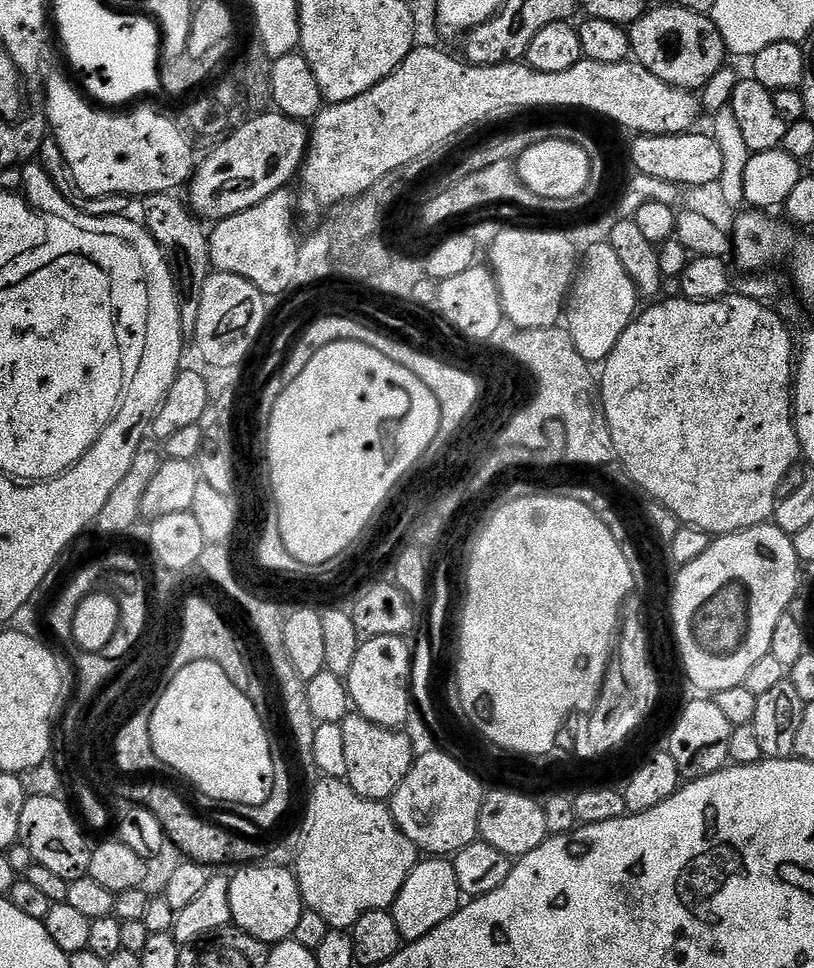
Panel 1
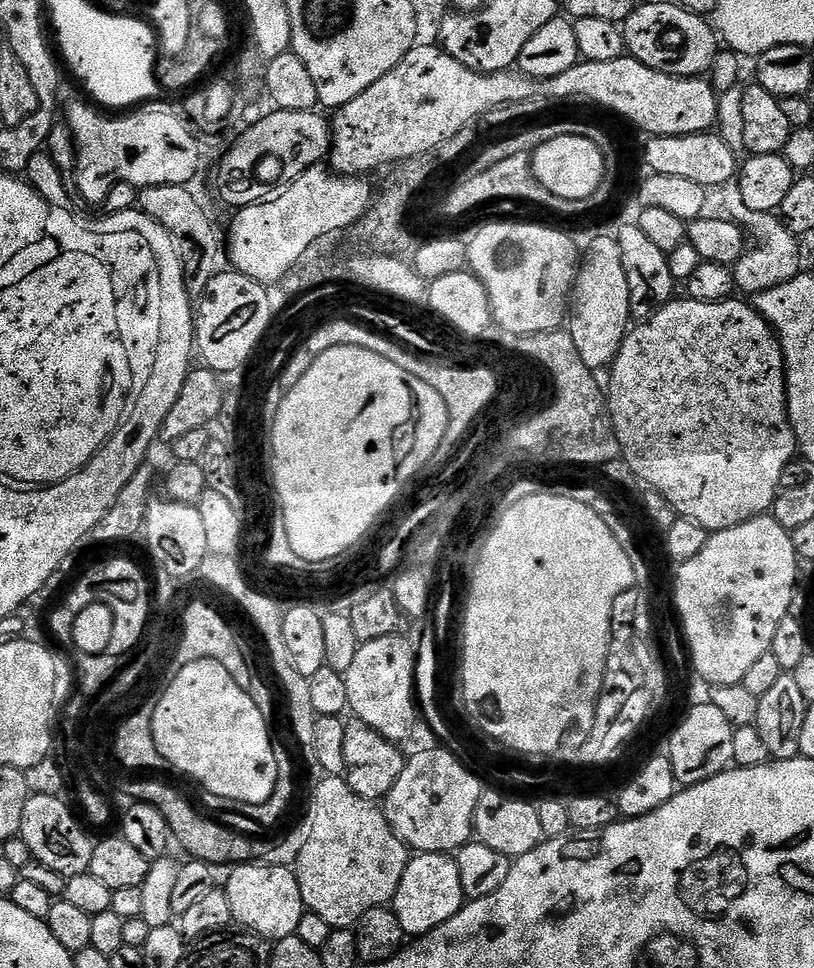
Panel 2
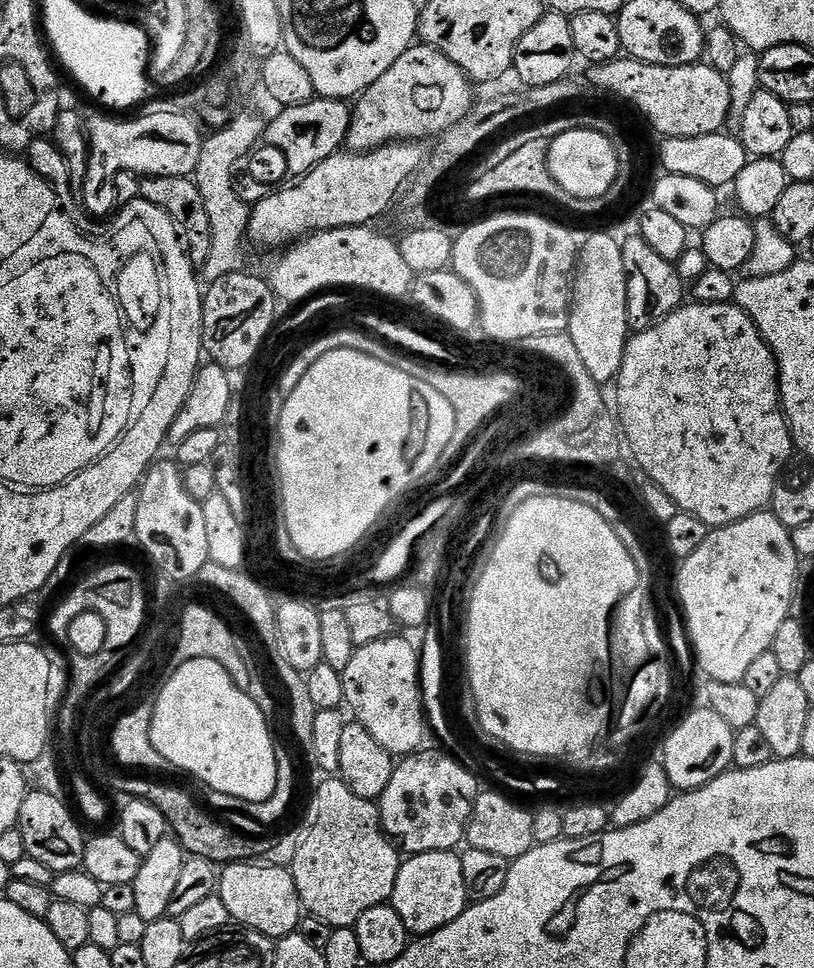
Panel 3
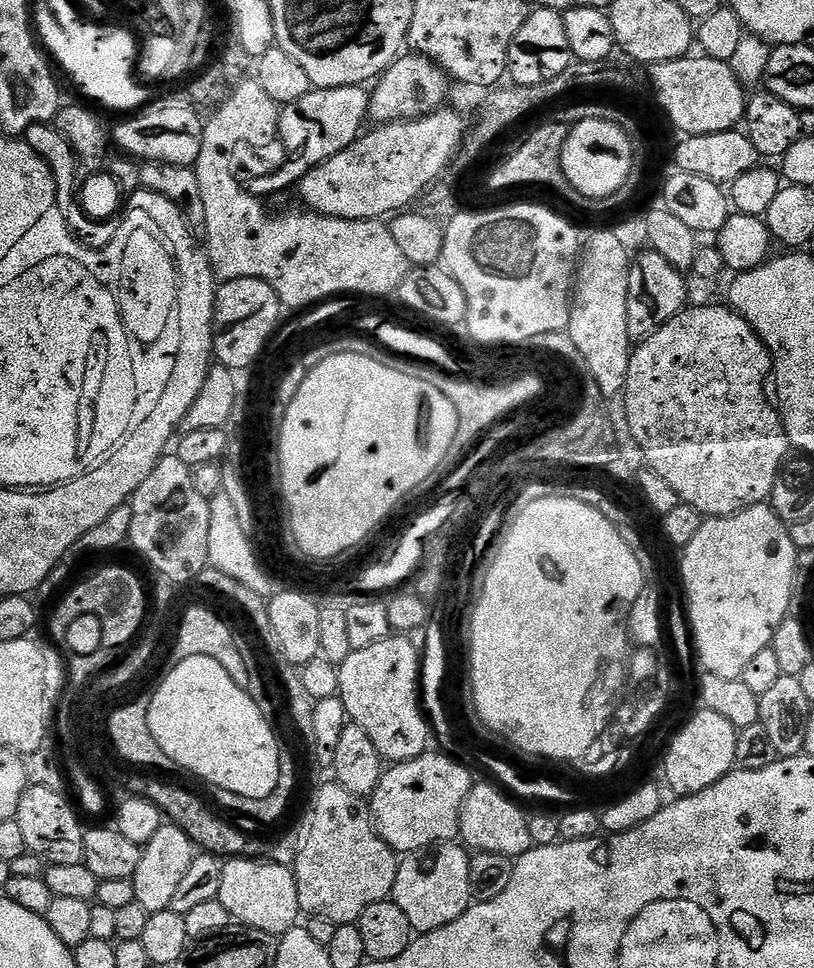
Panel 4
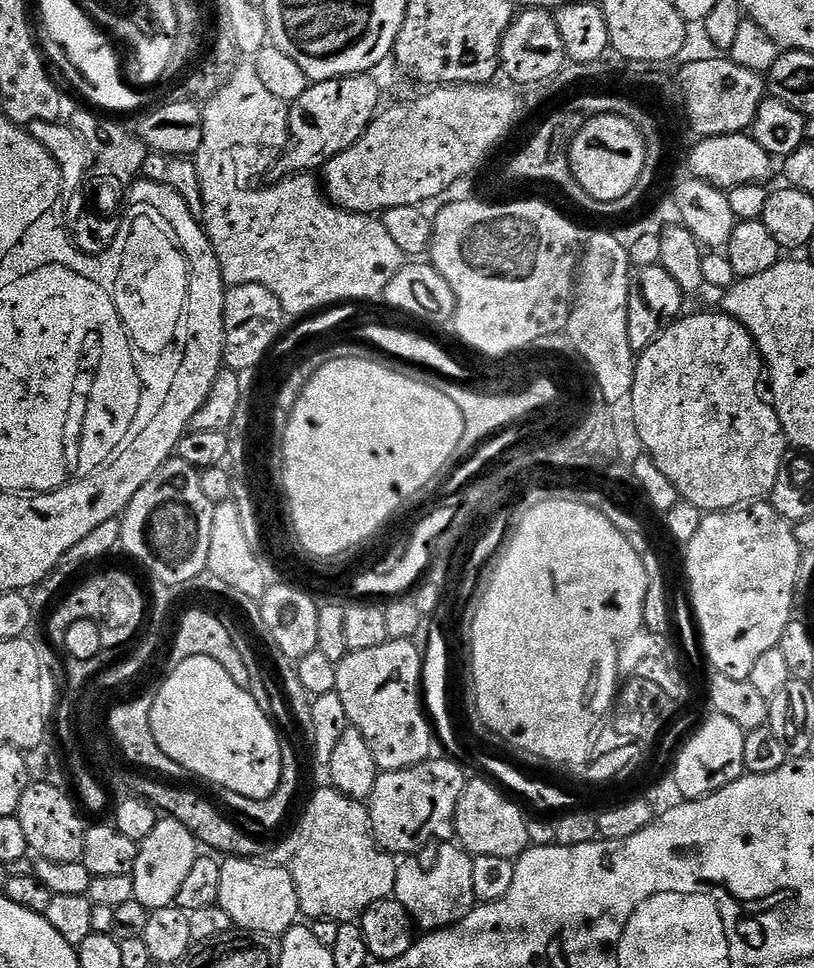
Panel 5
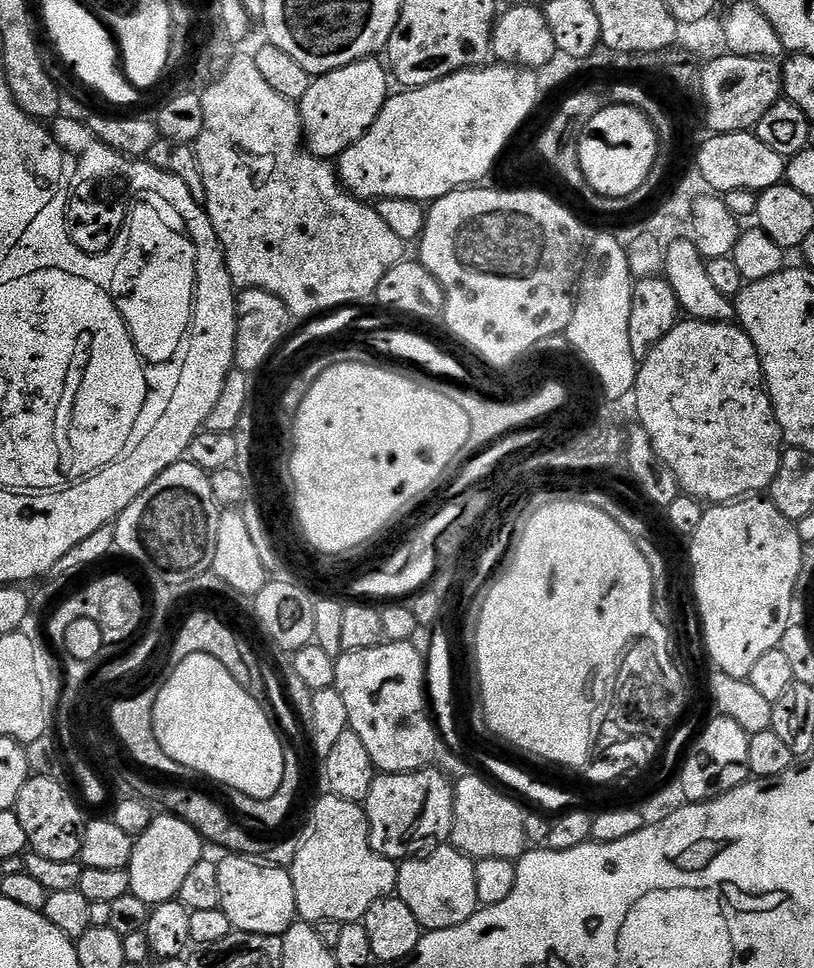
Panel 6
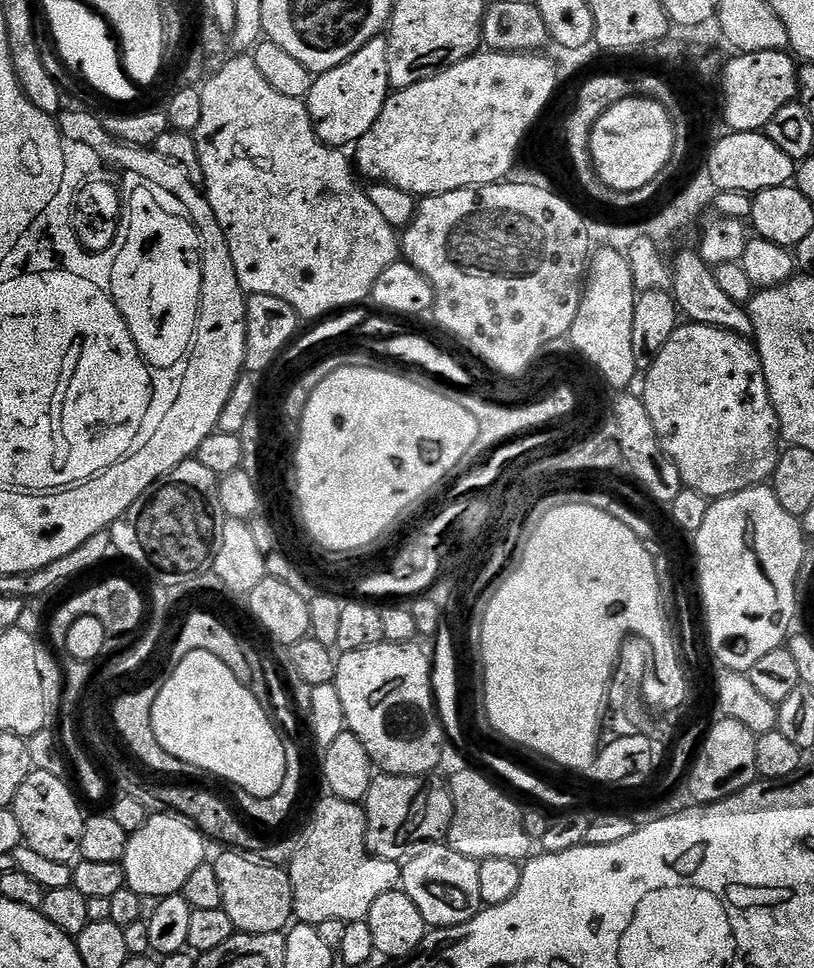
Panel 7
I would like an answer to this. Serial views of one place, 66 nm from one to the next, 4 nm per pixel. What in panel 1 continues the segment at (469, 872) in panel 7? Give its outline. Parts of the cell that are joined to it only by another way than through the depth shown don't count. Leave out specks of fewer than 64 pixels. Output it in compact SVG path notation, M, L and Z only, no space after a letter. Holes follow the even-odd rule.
M424 858L410 870L410 878L402 882L402 890L398 890L398 898L392 903L391 913L398 926L401 941L411 942L418 938L426 938L430 930L442 926L446 918L450 918L462 907L462 893L458 886L458 874L454 874L452 860L448 858Z

